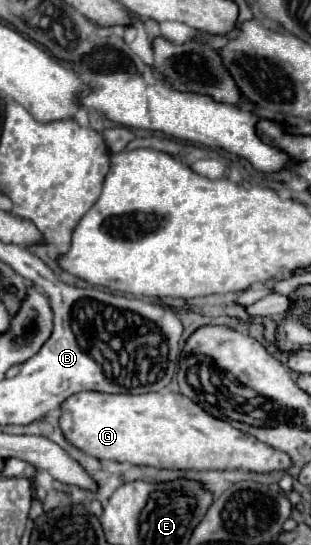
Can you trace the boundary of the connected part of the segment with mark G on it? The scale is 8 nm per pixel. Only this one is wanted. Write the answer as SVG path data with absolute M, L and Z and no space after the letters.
M82 391L62 403L60 425L64 437L80 451L118 463L148 465L156 469L192 469L192 471L254 471L272 473L288 471L292 459L282 451L272 451L266 443L234 429L208 415L186 395L160 391L146 395L108 395Z

